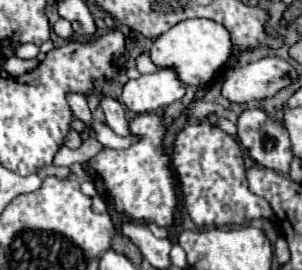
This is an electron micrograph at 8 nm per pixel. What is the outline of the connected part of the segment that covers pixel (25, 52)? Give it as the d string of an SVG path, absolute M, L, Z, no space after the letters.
M22 43L16 47L16 57L20 59L34 59L38 55L38 47L34 43Z

